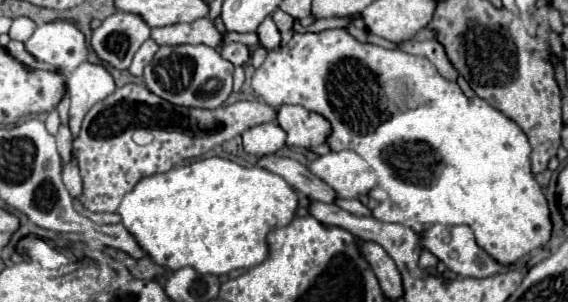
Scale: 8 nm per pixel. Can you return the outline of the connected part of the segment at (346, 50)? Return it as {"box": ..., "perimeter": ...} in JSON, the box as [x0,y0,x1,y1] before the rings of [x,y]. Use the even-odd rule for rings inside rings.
{"box":[252,29,552,265],"perimeter":[[[344,29],[294,33],[284,47],[270,51],[262,67],[254,71],[252,89],[270,107],[284,103],[302,105],[328,119],[332,125],[332,133],[326,139],[330,149],[356,151],[376,175],[376,187],[384,189],[408,217],[400,225],[410,227],[418,235],[436,223],[466,223],[474,231],[476,243],[494,261],[506,265],[542,247],[552,235],[546,197],[530,171],[530,145],[520,127],[484,99],[468,99],[458,83],[446,81],[426,57],[360,43]],[[374,83],[380,87],[376,97],[378,109],[382,109],[380,115],[386,115],[386,121],[380,123],[374,123]]]}

